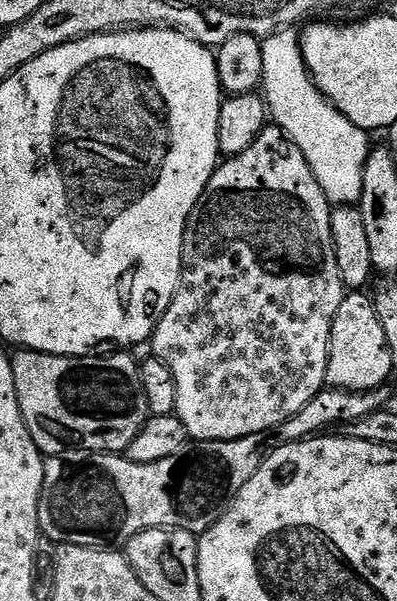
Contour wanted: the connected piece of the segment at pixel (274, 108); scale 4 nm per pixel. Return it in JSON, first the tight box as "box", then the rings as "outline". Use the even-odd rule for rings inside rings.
{"box":[260,30,370,165],"outline":[[[278,30],[266,37],[262,43],[263,72],[260,87],[265,88],[263,99],[267,105],[272,123],[282,128],[285,135],[303,150],[303,158],[312,165],[329,164],[333,156],[329,152],[349,152],[358,148],[358,165],[365,164],[369,157],[370,133],[365,132],[355,122],[351,122],[315,86],[303,62],[301,41],[293,30]]]}

